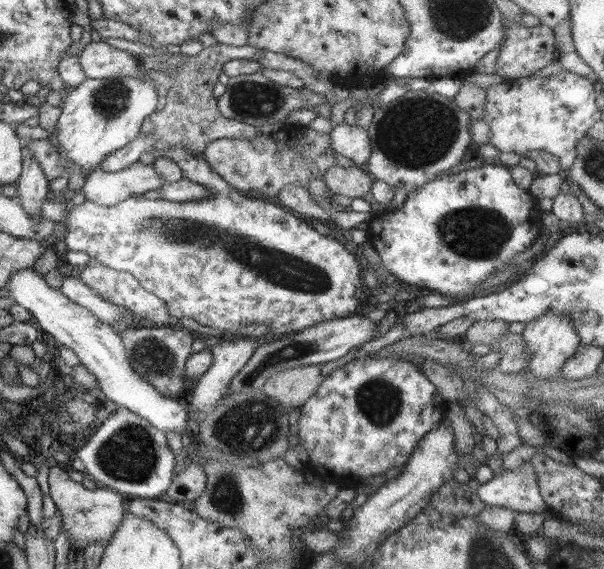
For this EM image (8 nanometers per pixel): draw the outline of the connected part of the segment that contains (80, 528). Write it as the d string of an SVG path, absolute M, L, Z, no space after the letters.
M60 465L49 469L48 483L49 495L56 504L56 510L61 513L62 530L66 532L70 546L78 544L86 547L94 542L102 542L107 545L118 531L126 513L123 510L121 495L103 486L89 490L83 487L80 482L71 480L67 474L67 467Z

